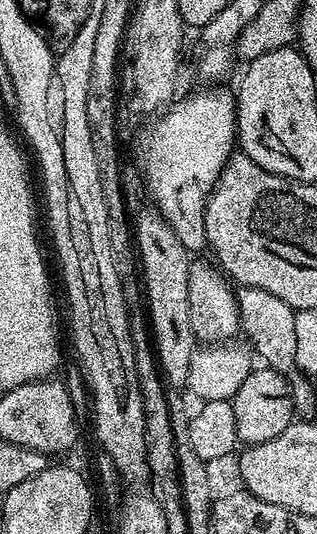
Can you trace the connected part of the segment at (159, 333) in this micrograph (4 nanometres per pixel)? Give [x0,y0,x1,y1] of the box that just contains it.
[135,207,199,386]

